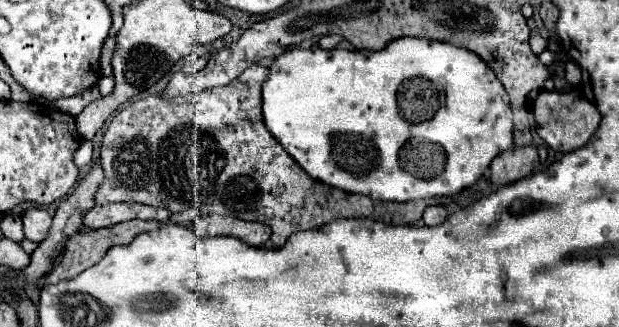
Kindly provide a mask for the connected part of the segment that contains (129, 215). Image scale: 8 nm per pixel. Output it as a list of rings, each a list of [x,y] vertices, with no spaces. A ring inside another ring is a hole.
[[[107,203],[103,207],[93,207],[91,211],[87,211],[83,217],[83,223],[87,229],[95,231],[95,229],[113,227],[117,223],[131,221],[131,219],[145,219],[145,221],[155,219],[159,223],[165,223],[169,215],[171,213],[165,209],[149,207],[143,203]]]

